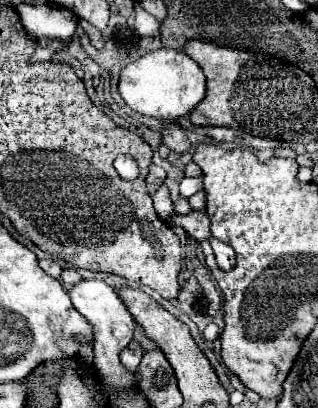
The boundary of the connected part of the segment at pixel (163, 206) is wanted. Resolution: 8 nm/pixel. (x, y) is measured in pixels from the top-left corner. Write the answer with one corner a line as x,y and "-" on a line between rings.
164,183
156,189
156,193
152,195
152,201
154,201
154,209
156,209
160,219
166,219
168,215
174,213
174,207
172,207
172,201
170,201
170,191

